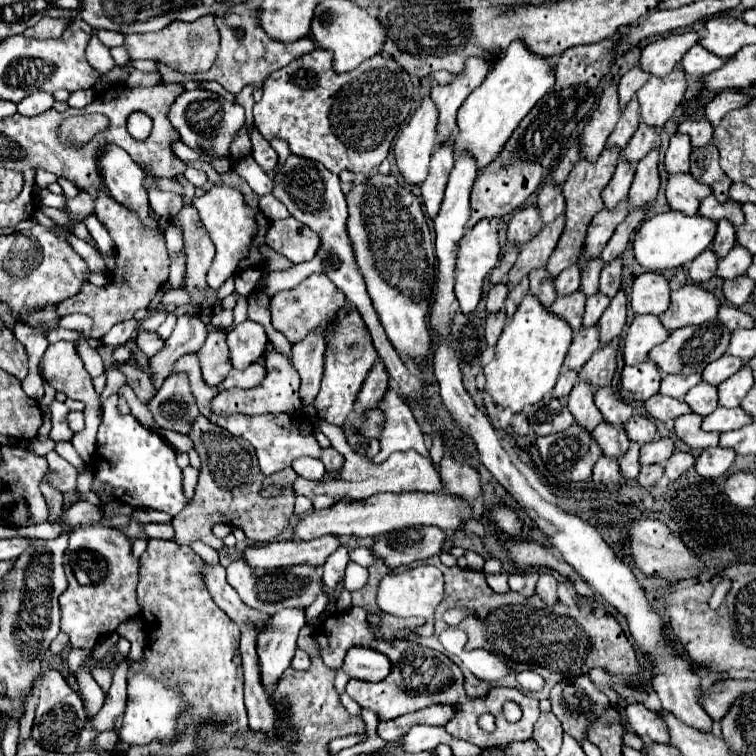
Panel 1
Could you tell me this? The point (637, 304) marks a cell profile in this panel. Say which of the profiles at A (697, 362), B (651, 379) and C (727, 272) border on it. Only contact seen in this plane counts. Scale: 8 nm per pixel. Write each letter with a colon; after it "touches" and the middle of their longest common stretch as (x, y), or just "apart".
A: apart
B: apart
C: apart

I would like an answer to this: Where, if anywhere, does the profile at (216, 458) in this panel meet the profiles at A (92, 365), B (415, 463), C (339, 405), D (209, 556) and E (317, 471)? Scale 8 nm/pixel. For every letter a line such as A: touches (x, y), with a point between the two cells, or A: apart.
A: apart
B: touches (292, 484)
C: apart
D: touches (204, 543)
E: touches (295, 471)

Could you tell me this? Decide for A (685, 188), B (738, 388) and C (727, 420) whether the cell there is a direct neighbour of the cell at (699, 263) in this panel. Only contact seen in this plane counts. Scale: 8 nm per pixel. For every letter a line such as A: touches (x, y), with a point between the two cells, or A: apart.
A: apart
B: apart
C: apart

